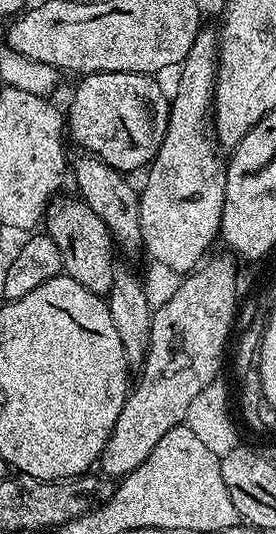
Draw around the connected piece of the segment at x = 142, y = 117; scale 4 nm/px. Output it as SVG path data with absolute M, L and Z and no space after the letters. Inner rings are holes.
M97 71L84 76L73 91L69 111L67 107L68 138L73 138L82 152L97 156L119 172L148 168L163 145L171 102L155 80L153 75L130 71Z

